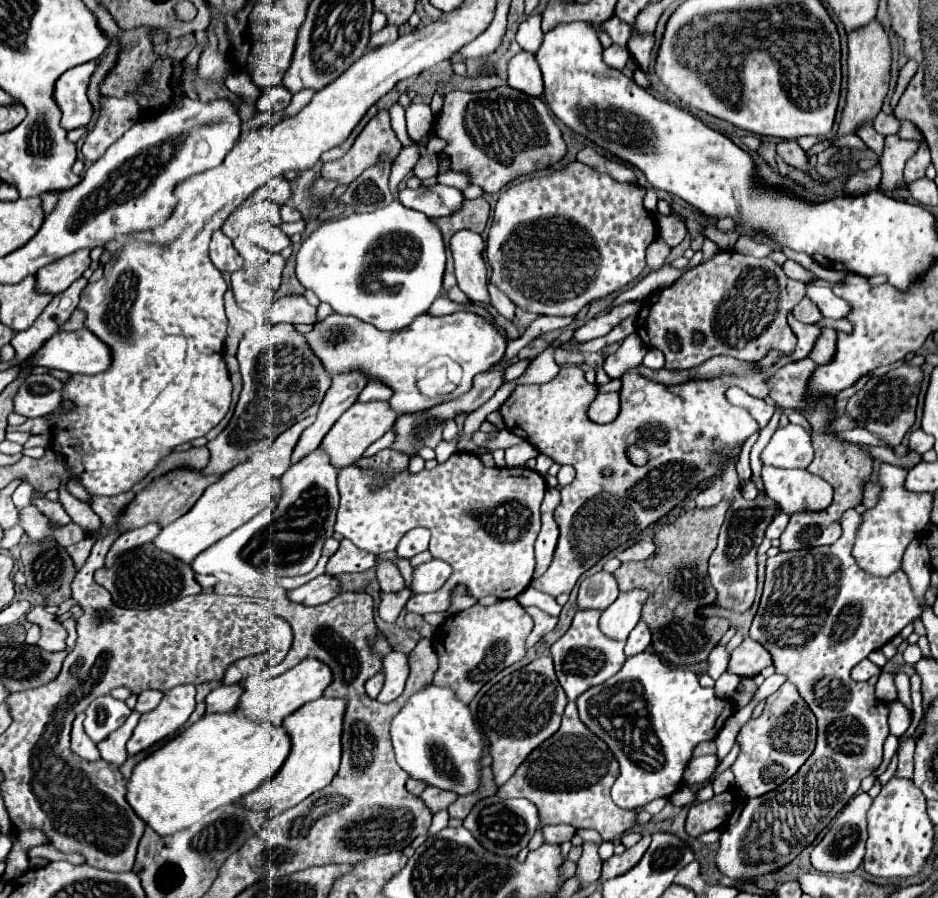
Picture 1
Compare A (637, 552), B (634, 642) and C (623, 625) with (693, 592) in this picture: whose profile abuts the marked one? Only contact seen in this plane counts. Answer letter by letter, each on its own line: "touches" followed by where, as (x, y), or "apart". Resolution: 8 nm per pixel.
A: touches (644, 558)
B: touches (649, 630)
C: touches (644, 602)

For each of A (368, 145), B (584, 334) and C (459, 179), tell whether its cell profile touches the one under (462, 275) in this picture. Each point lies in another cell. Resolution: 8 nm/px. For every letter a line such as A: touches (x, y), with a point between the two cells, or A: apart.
A: apart
B: apart
C: apart

